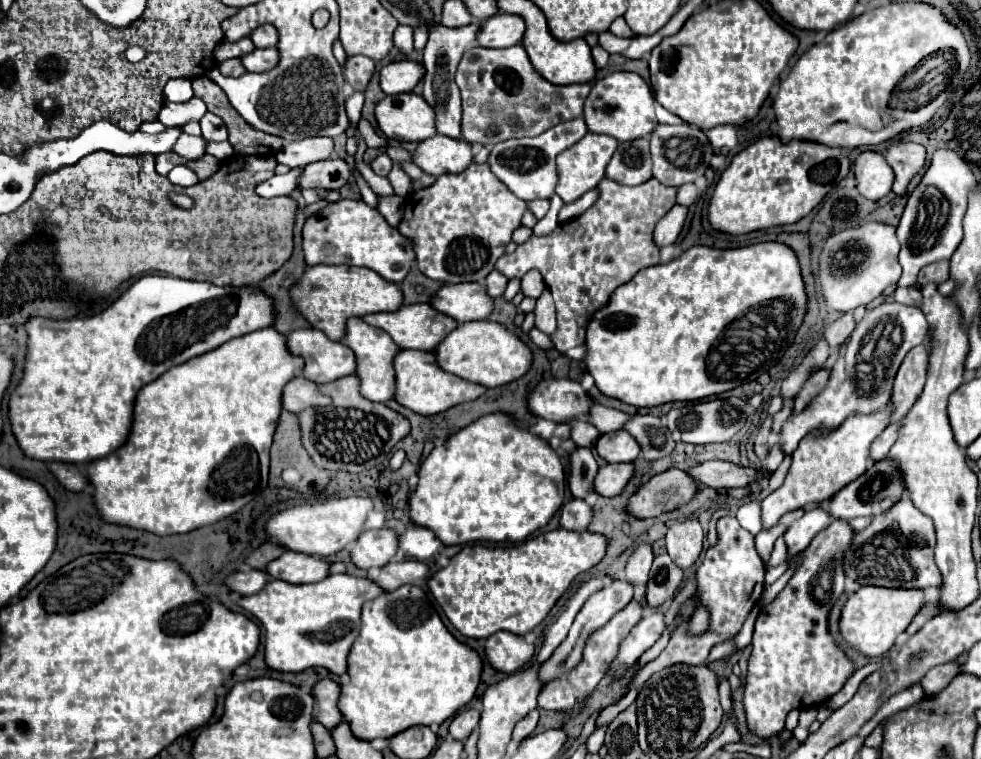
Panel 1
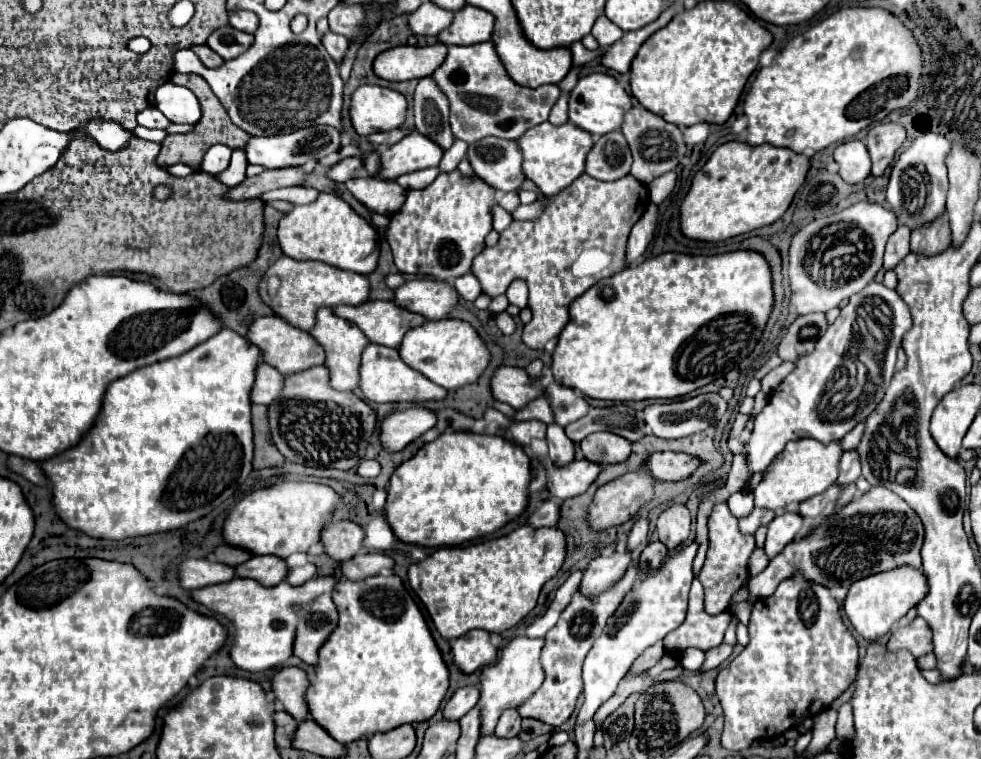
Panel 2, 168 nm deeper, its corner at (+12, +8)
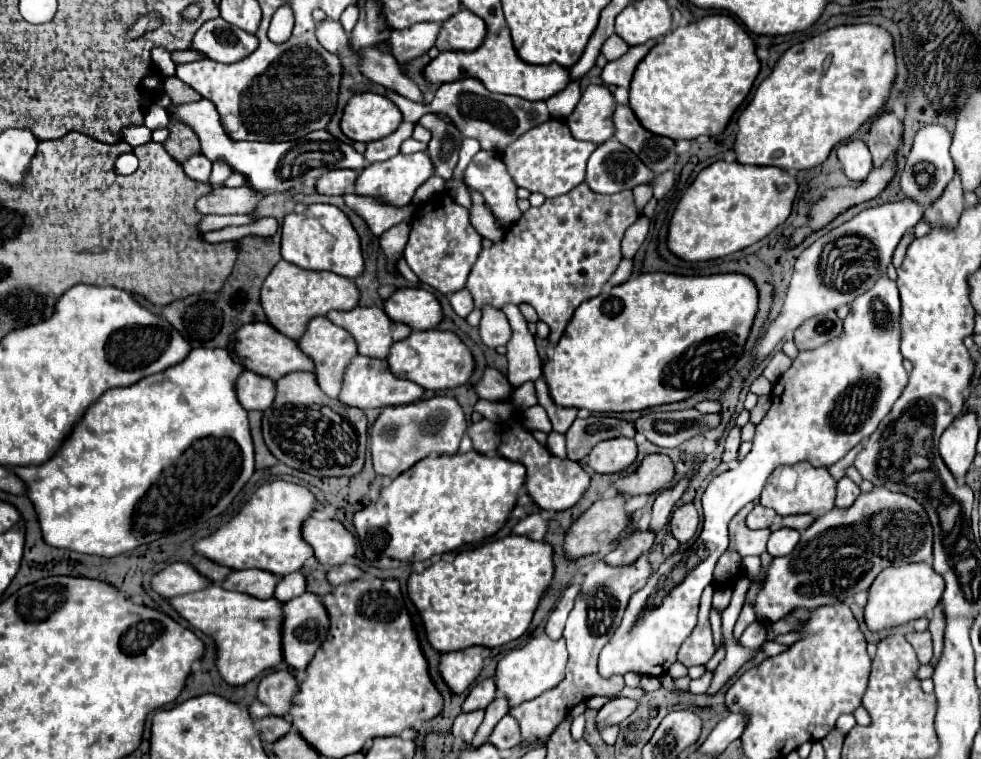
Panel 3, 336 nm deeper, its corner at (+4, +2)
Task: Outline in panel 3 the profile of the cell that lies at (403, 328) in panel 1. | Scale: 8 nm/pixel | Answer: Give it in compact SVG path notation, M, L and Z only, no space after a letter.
M356 306L348 312L332 310L326 316L340 328L348 330L358 344L358 352L370 358L386 358L388 348L392 348L396 340L404 340L412 334L408 324L390 320L388 314L376 306Z

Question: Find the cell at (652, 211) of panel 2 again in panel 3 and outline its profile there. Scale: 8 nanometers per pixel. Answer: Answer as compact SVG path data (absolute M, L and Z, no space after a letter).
M624 258L618 266L618 270L612 274L610 278L610 284L620 284L620 282L626 282L634 272L634 260L632 258Z

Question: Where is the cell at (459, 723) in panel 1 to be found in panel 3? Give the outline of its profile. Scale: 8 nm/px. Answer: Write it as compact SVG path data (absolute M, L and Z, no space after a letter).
M492 678L478 682L478 684L470 690L468 698L464 700L462 712L484 710L484 708L494 700L494 696L496 696L496 686L494 686L494 680L492 680Z

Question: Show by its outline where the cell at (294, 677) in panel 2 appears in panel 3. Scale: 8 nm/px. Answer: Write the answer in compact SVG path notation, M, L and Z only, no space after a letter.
M272 672L262 678L258 686L258 698L262 704L270 706L274 716L286 716L292 708L292 696L298 692L298 680L288 672Z

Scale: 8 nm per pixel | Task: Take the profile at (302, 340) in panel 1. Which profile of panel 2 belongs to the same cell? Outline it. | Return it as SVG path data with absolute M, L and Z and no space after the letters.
M278 316L258 318L256 322L252 322L246 338L248 338L248 342L252 342L254 346L260 348L264 362L274 366L284 376L296 374L300 370L308 370L318 364L324 364L324 350L320 350L320 346L310 338L310 334L290 326L286 320L282 320Z

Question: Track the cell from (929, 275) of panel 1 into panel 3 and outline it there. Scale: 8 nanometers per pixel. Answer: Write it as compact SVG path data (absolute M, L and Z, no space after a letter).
M958 174L946 186L944 194L924 210L924 220L930 228L954 228L958 224L960 212L964 210L964 194Z

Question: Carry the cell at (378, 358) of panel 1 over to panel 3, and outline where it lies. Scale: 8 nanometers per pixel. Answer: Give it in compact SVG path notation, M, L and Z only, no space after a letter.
M316 316L308 324L308 330L304 332L304 336L298 340L298 346L314 360L314 364L316 364L314 374L316 374L318 384L324 390L324 394L328 394L330 398L338 398L342 380L344 380L344 368L348 368L348 364L352 362L352 356L358 354L356 342L352 340L352 336L348 336L348 332L344 332L344 328L332 324L326 316Z

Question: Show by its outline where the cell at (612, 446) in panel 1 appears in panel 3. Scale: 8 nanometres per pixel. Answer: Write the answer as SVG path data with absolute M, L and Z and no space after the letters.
M612 438L598 442L588 454L588 466L600 474L626 470L638 456L636 442L630 438Z

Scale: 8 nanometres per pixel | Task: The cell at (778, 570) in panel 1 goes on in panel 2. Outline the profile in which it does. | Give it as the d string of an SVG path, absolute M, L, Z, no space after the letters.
M786 512L786 514L776 516L768 524L768 536L766 536L766 546L764 546L768 558L774 558L776 554L784 550L786 544L796 540L802 532L802 526L804 526L804 520L796 512Z

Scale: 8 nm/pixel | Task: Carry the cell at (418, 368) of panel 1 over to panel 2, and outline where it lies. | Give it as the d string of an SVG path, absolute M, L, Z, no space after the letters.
M368 344L362 352L360 360L360 384L358 388L362 394L372 402L426 402L426 400L442 400L446 396L446 390L442 386L436 386L434 382L428 382L422 374L412 370L410 366L404 366L400 362L400 356L394 348Z

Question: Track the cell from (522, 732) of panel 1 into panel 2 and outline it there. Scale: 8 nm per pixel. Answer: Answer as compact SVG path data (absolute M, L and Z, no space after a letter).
M504 710L498 724L496 724L496 730L494 730L494 736L498 738L514 738L520 734L520 714L516 714L516 710Z

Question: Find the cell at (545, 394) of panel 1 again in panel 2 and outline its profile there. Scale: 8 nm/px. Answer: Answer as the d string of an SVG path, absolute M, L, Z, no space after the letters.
M512 366L496 368L490 380L490 390L494 400L506 402L516 410L544 394L544 386L540 380L530 380L526 376L526 370Z

